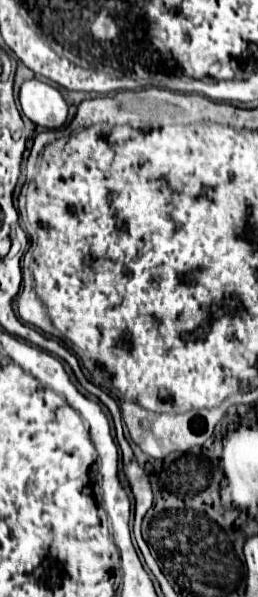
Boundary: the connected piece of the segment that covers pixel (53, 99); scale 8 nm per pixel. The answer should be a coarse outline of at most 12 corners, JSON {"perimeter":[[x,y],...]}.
{"perimeter":[[37,78],[19,90],[23,114],[43,128],[61,128],[67,104]]}

